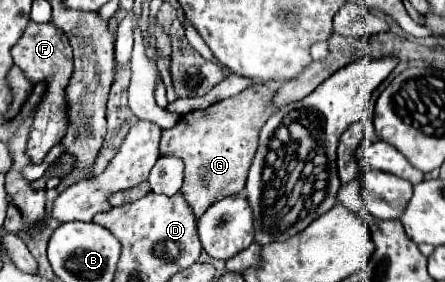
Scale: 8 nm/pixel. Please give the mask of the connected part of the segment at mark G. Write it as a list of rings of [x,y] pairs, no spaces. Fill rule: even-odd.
[[[252,83],[242,93],[210,105],[208,109],[190,111],[178,119],[176,127],[162,131],[160,155],[180,157],[186,165],[182,193],[192,205],[196,219],[226,193],[240,193],[246,185],[250,165],[258,149],[258,133],[266,119],[276,111],[270,101],[274,91],[262,83]]]

